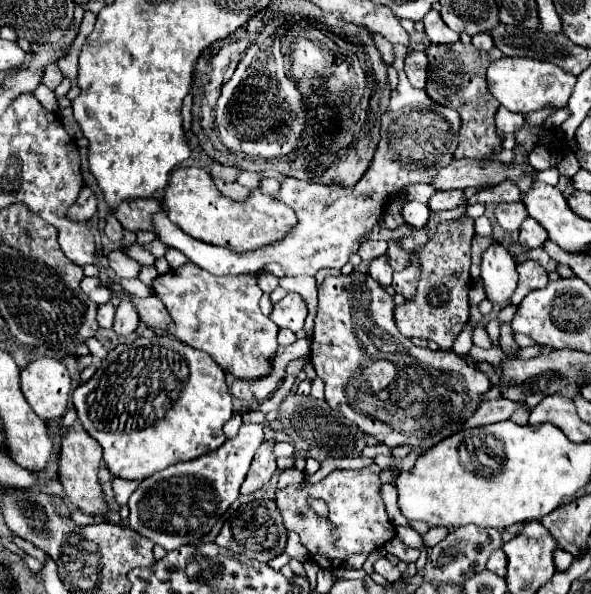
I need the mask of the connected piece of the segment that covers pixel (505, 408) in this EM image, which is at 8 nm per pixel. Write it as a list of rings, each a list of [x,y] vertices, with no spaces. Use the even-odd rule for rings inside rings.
[[[498,399],[498,401],[484,401],[478,411],[464,423],[466,427],[480,427],[480,425],[488,425],[488,423],[498,423],[504,419],[510,419],[514,411],[518,409],[526,409],[528,405],[524,403],[516,403],[516,401],[508,401],[508,399]]]

